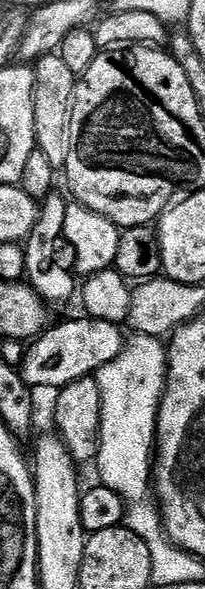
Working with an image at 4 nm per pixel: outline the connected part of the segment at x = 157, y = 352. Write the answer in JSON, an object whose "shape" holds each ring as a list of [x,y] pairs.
{"shape":[[[134,333],[133,339],[126,341],[121,347],[121,351],[113,360],[107,364],[103,364],[96,372],[96,380],[99,384],[99,392],[101,393],[101,436],[97,443],[97,456],[95,459],[95,467],[97,466],[97,474],[100,485],[106,486],[114,490],[117,495],[124,500],[127,510],[127,522],[130,527],[141,528],[141,525],[153,526],[158,525],[159,510],[155,505],[154,499],[151,497],[151,465],[155,460],[155,437],[157,435],[157,408],[161,404],[161,395],[165,392],[165,372],[169,368],[169,359],[167,357],[167,346],[160,338],[152,338],[146,334]]]}

